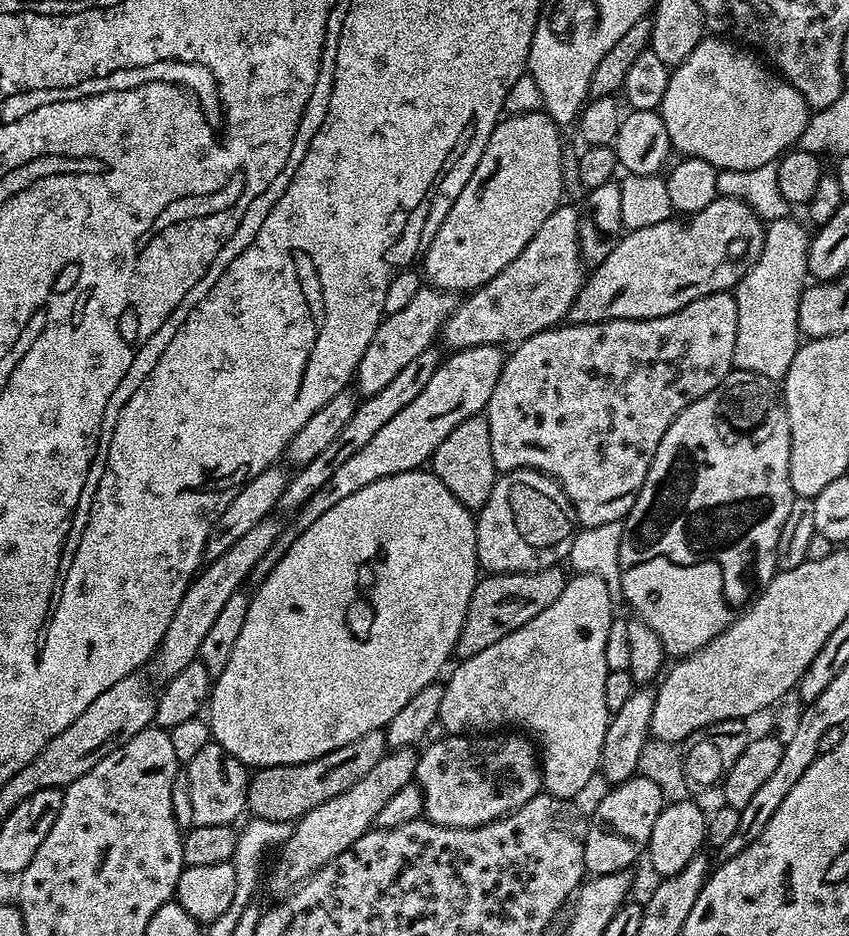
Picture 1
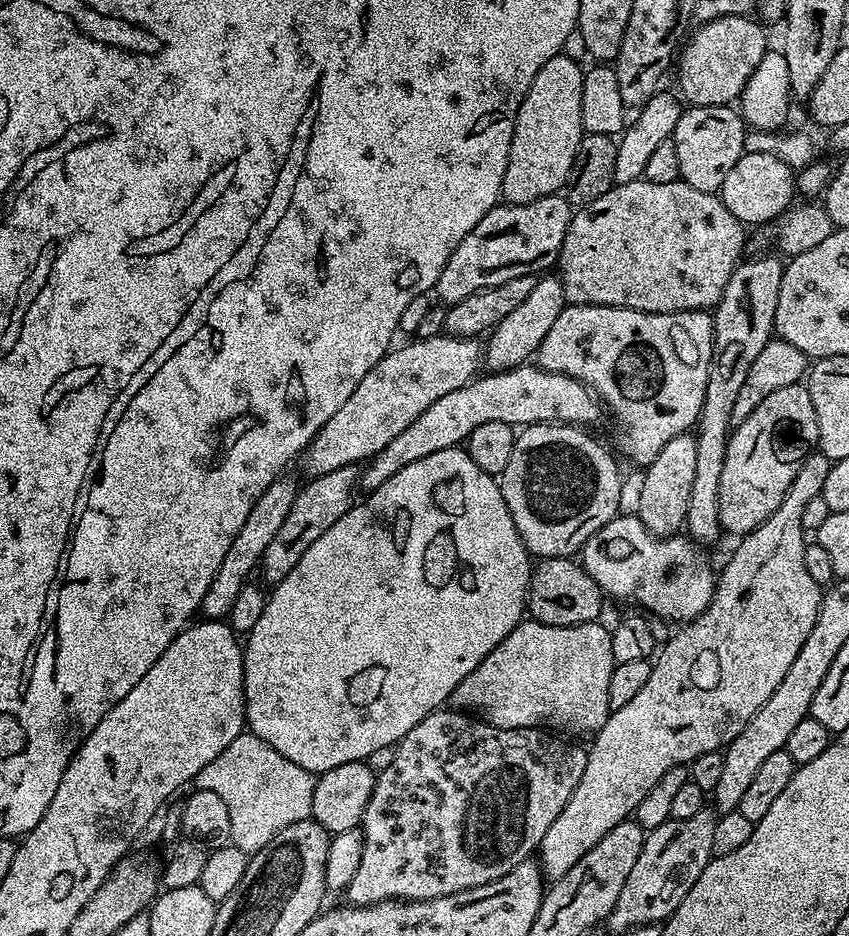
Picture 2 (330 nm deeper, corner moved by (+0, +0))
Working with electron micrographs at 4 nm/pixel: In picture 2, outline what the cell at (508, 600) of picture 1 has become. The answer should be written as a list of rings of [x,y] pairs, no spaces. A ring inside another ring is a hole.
[[[553,556],[541,559],[533,567],[526,605],[531,619],[542,622],[546,626],[594,624],[597,623],[599,611],[605,603],[606,596],[600,591],[598,582],[594,582],[594,578],[590,578],[584,565],[575,559]]]

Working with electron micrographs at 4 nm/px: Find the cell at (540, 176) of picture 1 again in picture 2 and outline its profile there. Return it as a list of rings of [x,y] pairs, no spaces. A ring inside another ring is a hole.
[[[561,54],[550,58],[534,74],[534,82],[530,82],[530,90],[516,115],[506,174],[502,178],[500,194],[507,203],[525,204],[543,196],[555,196],[567,185],[574,154],[586,134],[582,122],[584,73],[581,61]]]

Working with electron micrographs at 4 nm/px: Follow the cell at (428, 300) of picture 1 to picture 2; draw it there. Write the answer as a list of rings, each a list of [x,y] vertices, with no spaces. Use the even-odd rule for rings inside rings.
[[[563,195],[543,196],[525,204],[497,203],[495,208],[462,238],[462,242],[450,254],[434,289],[435,299],[447,306],[470,298],[478,290],[502,286],[510,278],[522,278],[522,274],[536,274],[557,263],[566,238],[566,230],[572,221],[574,208]]]

